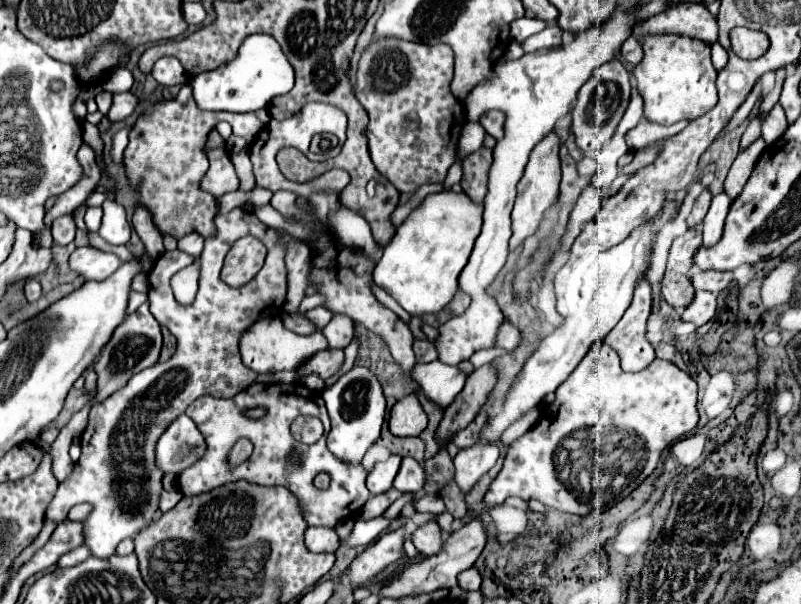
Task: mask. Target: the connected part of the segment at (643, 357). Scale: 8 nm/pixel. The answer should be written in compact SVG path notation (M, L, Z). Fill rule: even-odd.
M642 277L634 287L634 297L624 317L618 321L616 331L610 331L602 341L610 345L620 355L620 365L624 371L642 371L654 361L654 349L644 339L646 321L650 317L652 293L650 283Z

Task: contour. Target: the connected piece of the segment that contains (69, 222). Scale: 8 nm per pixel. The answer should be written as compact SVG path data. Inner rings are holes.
M72 215L58 217L52 223L52 239L54 239L56 245L68 245L68 243L72 243L74 241L74 233L76 233L76 225L74 225Z

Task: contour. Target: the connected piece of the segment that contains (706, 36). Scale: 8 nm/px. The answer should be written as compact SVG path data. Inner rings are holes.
M678 5L660 17L652 17L634 29L634 37L644 37L646 33L676 33L696 37L708 43L718 41L716 17L704 5Z

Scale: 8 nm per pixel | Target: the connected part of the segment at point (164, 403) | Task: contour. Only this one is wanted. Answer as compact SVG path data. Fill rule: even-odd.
M234 209L226 215L218 215L214 221L216 233L206 237L200 253L200 281L192 305L180 305L170 287L170 277L190 265L194 261L192 255L178 249L166 251L156 259L148 273L150 313L178 339L176 353L166 363L156 363L154 367L134 375L126 387L112 393L112 397L108 397L104 403L92 407L88 427L80 437L82 457L74 465L72 475L60 483L52 503L46 509L46 519L60 523L66 519L70 507L78 503L92 503L94 511L84 519L84 537L86 547L92 549L94 557L108 559L116 553L116 545L122 539L134 537L152 521L154 513L158 515L158 499L162 491L162 473L156 469L154 461L158 437L198 397L232 397L252 385L258 373L248 369L240 359L240 335L254 321L282 313L288 283L284 247L278 245L276 231L260 223L256 215L246 209ZM244 235L254 235L266 245L266 263L250 283L230 289L220 281L218 271L222 269L222 261L232 243Z

